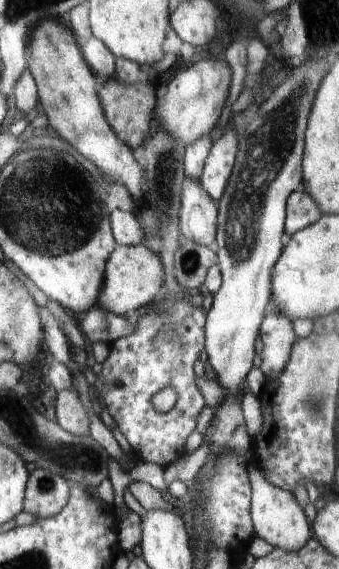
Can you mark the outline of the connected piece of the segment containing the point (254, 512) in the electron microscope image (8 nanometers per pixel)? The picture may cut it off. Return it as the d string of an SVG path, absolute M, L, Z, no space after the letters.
M247 464L246 468L252 487L251 515L252 524L256 526L257 537L262 538L274 548L290 552L297 552L305 547L311 539L311 530L301 506L293 498L294 494L272 485L252 464Z

